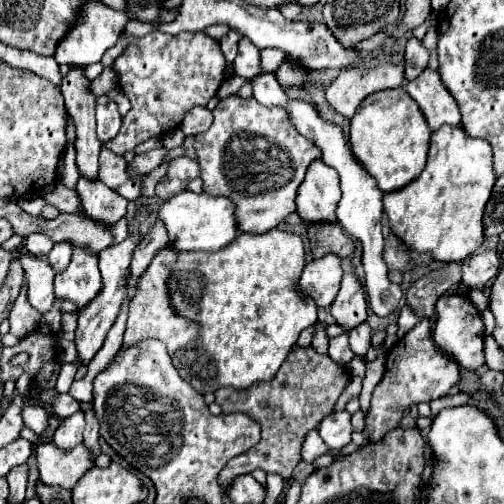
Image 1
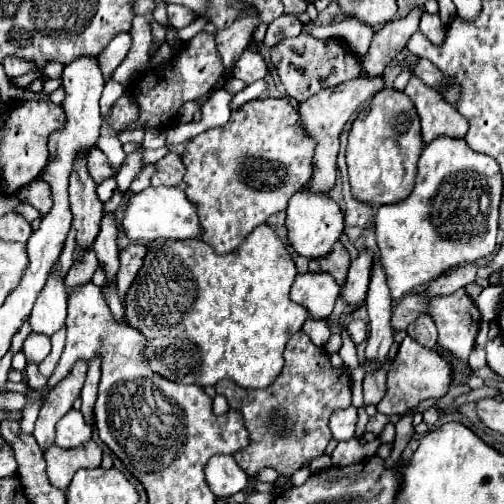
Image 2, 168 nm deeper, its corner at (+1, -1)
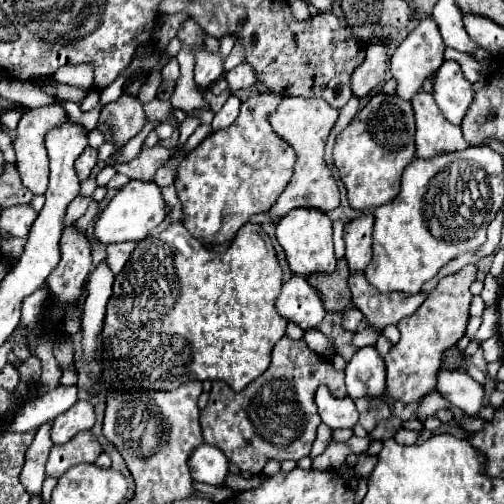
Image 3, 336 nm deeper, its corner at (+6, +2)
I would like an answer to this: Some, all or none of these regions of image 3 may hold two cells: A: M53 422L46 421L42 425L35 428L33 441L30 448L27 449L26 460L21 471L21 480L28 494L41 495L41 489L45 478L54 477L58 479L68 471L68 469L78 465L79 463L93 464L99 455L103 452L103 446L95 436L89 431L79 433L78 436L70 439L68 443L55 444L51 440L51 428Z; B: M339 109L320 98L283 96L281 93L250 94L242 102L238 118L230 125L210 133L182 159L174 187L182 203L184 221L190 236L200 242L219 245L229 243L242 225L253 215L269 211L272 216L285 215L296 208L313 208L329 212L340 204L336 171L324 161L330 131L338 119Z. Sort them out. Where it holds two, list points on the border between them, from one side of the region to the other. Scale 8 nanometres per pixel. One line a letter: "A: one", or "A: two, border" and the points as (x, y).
A: two, border (55, 444), (50, 448), (44, 465), (44, 474), (46, 476)
B: two, border (283, 96), (268, 119), (273, 130), (295, 150), (297, 158), (289, 182), (269, 210)

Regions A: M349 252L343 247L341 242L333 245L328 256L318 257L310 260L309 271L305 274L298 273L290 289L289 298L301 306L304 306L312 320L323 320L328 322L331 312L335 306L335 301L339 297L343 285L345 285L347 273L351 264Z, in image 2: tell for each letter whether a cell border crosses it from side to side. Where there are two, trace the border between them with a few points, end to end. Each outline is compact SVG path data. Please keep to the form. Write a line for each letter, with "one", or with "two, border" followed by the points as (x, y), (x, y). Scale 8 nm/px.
A: two, border (308, 272), (326, 271), (341, 287)

